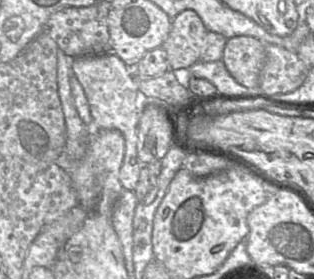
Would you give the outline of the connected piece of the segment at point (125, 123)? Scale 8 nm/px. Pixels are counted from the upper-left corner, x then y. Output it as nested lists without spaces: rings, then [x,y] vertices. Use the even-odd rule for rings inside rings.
[[[112,52],[99,55],[76,57],[72,59],[71,67],[74,75],[85,92],[92,117],[90,137],[94,129],[116,129],[125,139],[125,155],[119,171],[119,180],[125,190],[134,191],[143,164],[138,160],[138,124],[148,101],[137,86],[136,76],[116,54]]]

